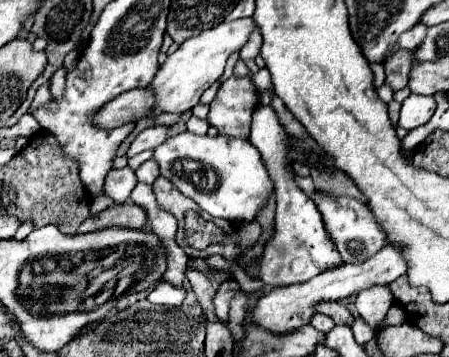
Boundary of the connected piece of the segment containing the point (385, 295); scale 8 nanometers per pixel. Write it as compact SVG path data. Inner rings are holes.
M374 287L374 289L364 289L356 297L356 309L360 317L366 321L374 321L374 307L390 307L394 305L394 297L390 293L390 287Z

